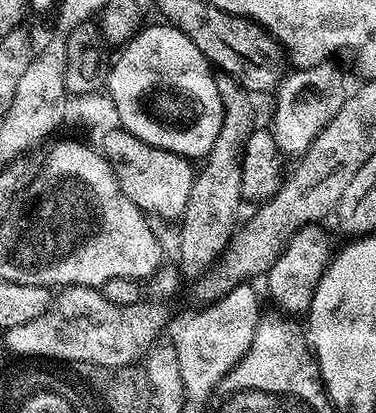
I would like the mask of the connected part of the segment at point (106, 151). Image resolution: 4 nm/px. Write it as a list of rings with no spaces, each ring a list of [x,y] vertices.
[[[123,129],[105,130],[102,154],[116,174],[118,185],[138,209],[149,216],[179,220],[187,209],[194,167],[183,155],[158,149]]]

